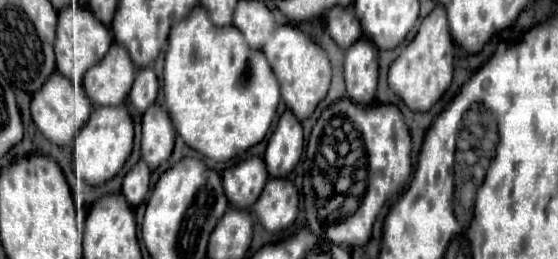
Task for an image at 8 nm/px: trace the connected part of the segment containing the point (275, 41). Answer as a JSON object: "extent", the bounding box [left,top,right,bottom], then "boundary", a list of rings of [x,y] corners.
{"extent":[262,24,332,120],"boundary":[[[290,24],[276,26],[274,34],[264,44],[262,50],[280,82],[280,92],[286,106],[294,112],[298,120],[308,118],[318,106],[318,102],[326,96],[328,86],[330,86],[332,74],[330,74],[330,60],[326,52],[308,34],[304,34],[300,28],[290,26]]]}

